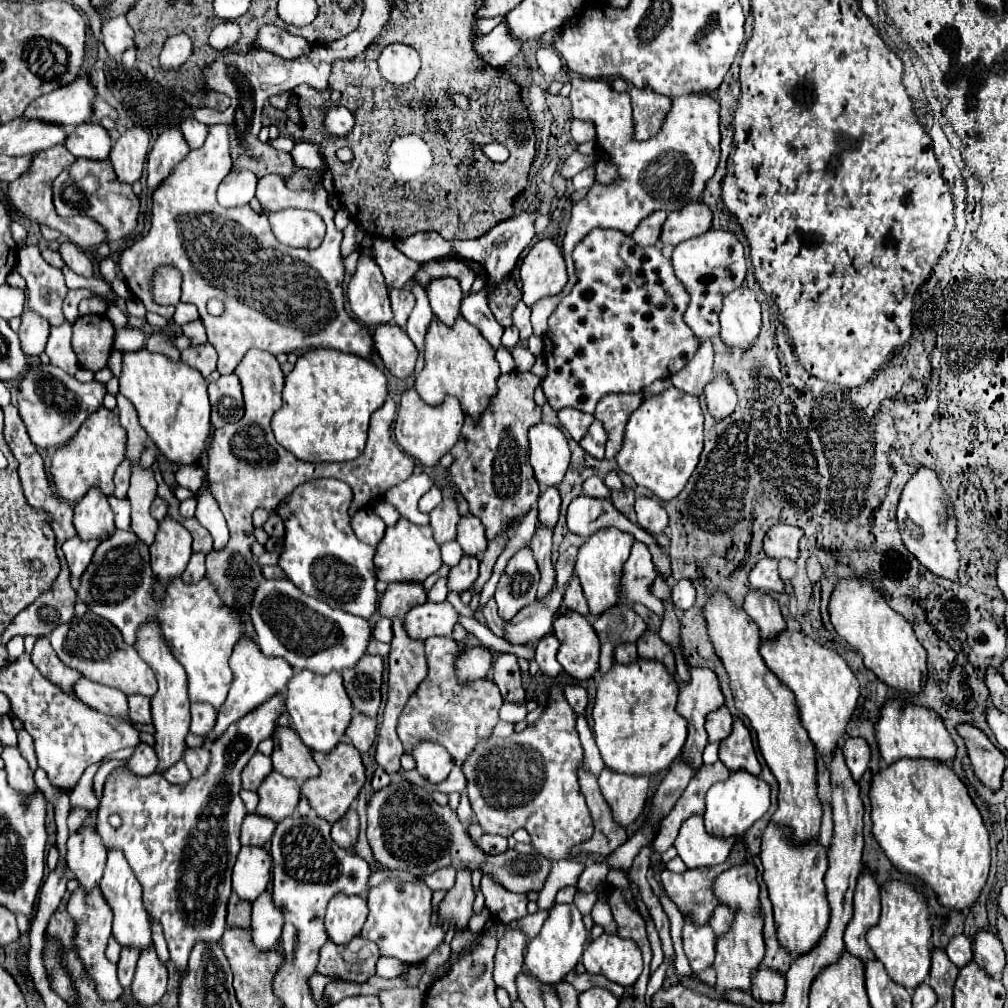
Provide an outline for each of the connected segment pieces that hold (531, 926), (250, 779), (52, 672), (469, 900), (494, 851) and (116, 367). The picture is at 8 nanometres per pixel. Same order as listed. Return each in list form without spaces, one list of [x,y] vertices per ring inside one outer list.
[[[536,911],[534,915],[526,915],[524,919],[514,921],[510,925],[512,927],[518,927],[520,925],[520,929],[524,929],[528,933],[528,937],[536,937],[540,933],[540,929],[542,929],[542,923],[544,923],[546,915],[548,915],[548,911]]]
[[[256,753],[248,765],[242,769],[242,789],[248,791],[256,791],[260,787],[260,783],[266,779],[266,775],[272,771],[272,761],[268,755]]]
[[[38,637],[38,639],[36,639],[36,645],[34,645],[34,651],[30,653],[30,657],[32,657],[32,663],[34,663],[52,683],[60,685],[62,689],[72,691],[72,685],[74,685],[74,681],[78,681],[80,673],[74,671],[74,669],[70,669],[70,667],[66,667],[66,665],[58,659],[58,655],[56,655],[56,651],[52,649],[48,637]]]
[[[470,869],[456,871],[456,885],[446,893],[444,901],[440,903],[440,915],[444,921],[456,921],[456,927],[468,925],[472,917],[472,903],[474,903],[474,889],[470,881]]]
[[[482,835],[478,847],[486,855],[498,855],[498,853],[504,853],[508,849],[508,841],[506,841],[506,837],[500,837],[500,835]]]
[[[114,349],[110,355],[107,365],[111,369],[113,376],[119,378],[122,372],[122,352]]]

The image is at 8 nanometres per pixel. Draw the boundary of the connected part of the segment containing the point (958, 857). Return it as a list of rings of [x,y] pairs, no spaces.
[[[900,759],[880,769],[870,783],[870,805],[874,837],[888,859],[902,871],[908,873],[934,889],[938,901],[944,907],[964,911],[980,895],[988,869],[990,869],[990,843],[988,831],[982,823],[980,811],[972,803],[966,785],[956,777],[948,763],[926,761],[926,759]]]

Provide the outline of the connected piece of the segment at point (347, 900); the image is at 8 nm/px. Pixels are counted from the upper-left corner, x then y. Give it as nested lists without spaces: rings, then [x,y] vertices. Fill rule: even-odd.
[[[336,895],[334,901],[328,903],[324,921],[328,939],[336,945],[346,945],[348,941],[352,941],[352,937],[360,935],[366,917],[368,917],[368,907],[364,897]]]

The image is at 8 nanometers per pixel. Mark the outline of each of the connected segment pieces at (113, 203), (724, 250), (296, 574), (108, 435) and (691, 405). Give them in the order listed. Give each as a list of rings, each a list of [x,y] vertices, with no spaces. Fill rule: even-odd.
[[[82,157],[76,159],[68,169],[64,169],[64,173],[56,177],[56,181],[52,183],[52,193],[54,207],[60,217],[92,217],[104,227],[106,241],[122,240],[122,237],[130,235],[136,227],[140,201],[132,193],[132,185],[118,183],[110,161],[84,161]]]
[[[708,229],[700,237],[690,237],[688,241],[676,245],[672,253],[672,265],[676,277],[686,285],[690,293],[690,305],[684,313],[688,327],[692,327],[694,335],[700,339],[718,335],[720,331],[718,313],[720,313],[722,299],[724,295],[738,289],[746,277],[746,259],[744,259],[742,243],[732,231]]]
[[[316,479],[296,487],[276,509],[276,513],[284,521],[284,543],[278,565],[282,567],[286,579],[290,579],[302,593],[316,597],[320,601],[328,601],[328,605],[344,609],[350,615],[358,615],[370,619],[378,605],[376,585],[376,569],[374,569],[374,547],[362,543],[350,525],[348,509],[352,505],[352,491],[340,479]]]
[[[100,407],[84,421],[84,425],[80,425],[76,437],[68,445],[60,445],[54,451],[50,473],[56,495],[68,503],[76,503],[78,499],[82,499],[90,487],[100,487],[102,493],[112,495],[114,471],[118,463],[124,461],[124,453],[126,453],[126,437],[124,427],[118,421],[118,415]]]
[[[672,387],[648,397],[630,417],[624,433],[624,445],[616,455],[622,471],[634,477],[638,485],[648,487],[658,499],[672,501],[694,473],[704,449],[704,415],[698,397],[680,393]]]

